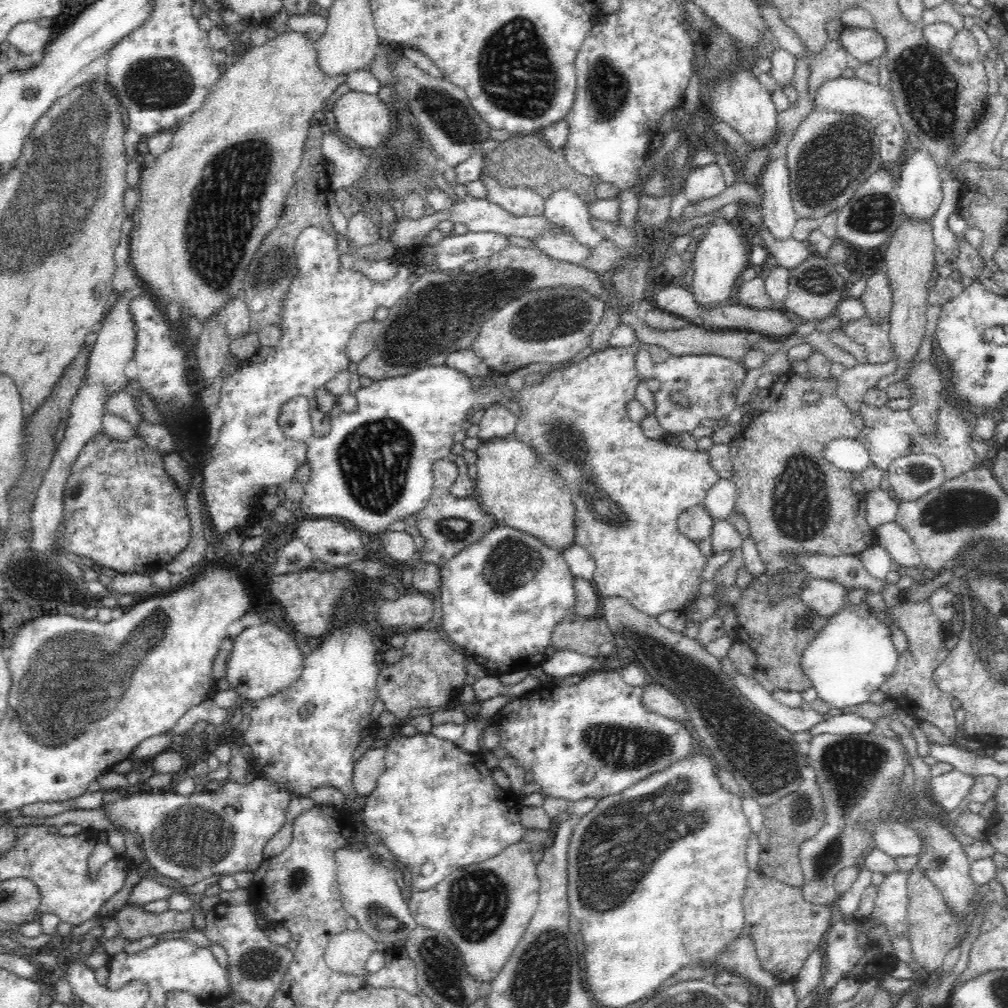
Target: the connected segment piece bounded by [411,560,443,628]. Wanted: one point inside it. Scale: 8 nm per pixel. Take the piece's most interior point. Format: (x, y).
(426, 579)

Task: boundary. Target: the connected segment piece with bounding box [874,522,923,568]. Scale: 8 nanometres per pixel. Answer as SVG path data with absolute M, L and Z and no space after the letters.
M895 522L877 527L874 541L886 548L894 564L901 564L907 568L921 568L923 565L914 539Z

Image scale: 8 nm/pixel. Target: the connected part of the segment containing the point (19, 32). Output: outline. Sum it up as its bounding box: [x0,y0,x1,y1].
[7,21,52,54]

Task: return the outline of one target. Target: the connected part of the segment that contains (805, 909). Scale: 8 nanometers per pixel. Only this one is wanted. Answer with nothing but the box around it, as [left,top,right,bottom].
[741,870,832,982]

